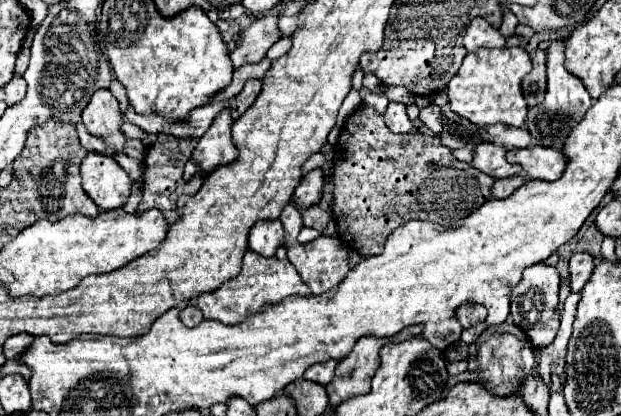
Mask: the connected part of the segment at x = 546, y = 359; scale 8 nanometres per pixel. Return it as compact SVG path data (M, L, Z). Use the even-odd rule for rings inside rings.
M569 294L565 300L565 312L561 316L561 328L557 332L557 338L553 340L553 344L549 344L547 348L541 350L539 354L539 374L543 378L543 382L551 382L551 372L555 370L561 380L565 380L565 354L567 354L567 342L571 336L571 326L573 326L573 318L575 318L575 308L579 302L579 294Z

